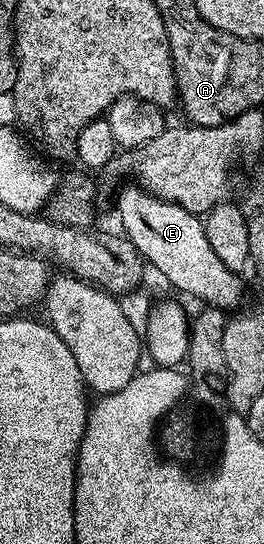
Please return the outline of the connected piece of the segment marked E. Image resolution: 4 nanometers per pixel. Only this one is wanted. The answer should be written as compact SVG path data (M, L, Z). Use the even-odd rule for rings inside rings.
M140 187L132 188L118 197L117 213L125 228L122 229L124 236L129 238L142 258L157 267L168 284L172 287L174 285L179 292L198 297L206 306L217 306L224 311L236 310L236 305L245 297L245 285L238 274L223 267L211 243L207 243L204 220L173 201L155 197Z

